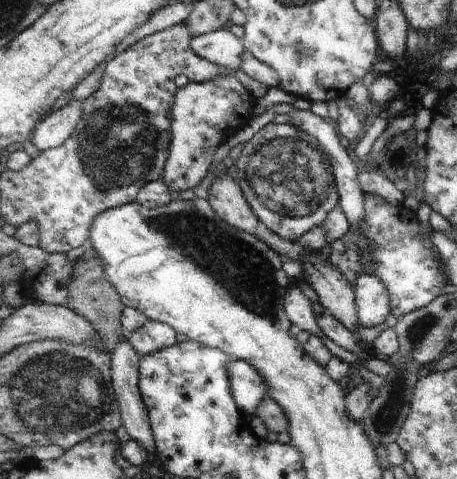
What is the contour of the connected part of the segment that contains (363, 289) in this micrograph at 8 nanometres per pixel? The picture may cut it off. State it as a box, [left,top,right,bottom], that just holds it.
[354,274,392,326]

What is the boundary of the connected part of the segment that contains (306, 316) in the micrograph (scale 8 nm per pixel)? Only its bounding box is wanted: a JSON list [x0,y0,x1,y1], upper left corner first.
[285,287,328,342]

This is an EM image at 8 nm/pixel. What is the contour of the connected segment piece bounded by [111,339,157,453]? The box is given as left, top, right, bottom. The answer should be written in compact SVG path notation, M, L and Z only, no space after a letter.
M129 339L123 340L123 342L117 344L117 348L111 352L113 390L115 390L115 396L119 401L119 408L123 416L124 427L130 432L133 439L141 442L141 444L147 448L149 453L157 453L149 412L147 412L147 407L143 402L139 388L141 376L140 358L141 356L135 352L135 348L131 346Z

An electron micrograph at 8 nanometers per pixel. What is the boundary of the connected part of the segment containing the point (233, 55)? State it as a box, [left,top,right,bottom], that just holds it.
[191,28,247,70]

